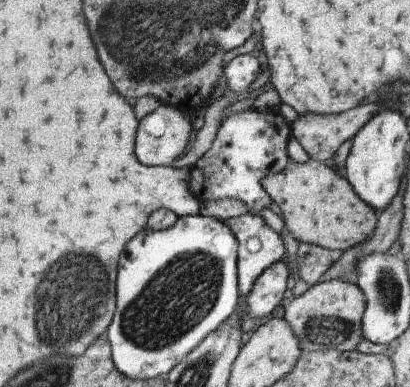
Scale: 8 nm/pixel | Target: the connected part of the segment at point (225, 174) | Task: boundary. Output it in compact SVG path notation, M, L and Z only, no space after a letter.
M279 106L267 113L259 113L248 108L241 113L230 114L225 121L219 123L210 149L195 161L189 174L189 188L198 201L224 198L239 199L248 206L248 213L252 215L259 215L258 212L262 207L269 207L271 199L264 191L261 181L266 176L283 170L291 161L286 154L286 142L291 137L291 129L288 129L290 123L280 115Z

